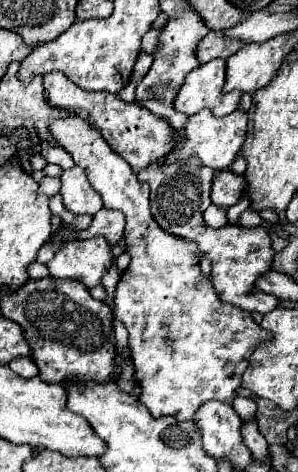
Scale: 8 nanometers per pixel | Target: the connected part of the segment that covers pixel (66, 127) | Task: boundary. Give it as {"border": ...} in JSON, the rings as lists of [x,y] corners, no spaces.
{"border":[[[70,114],[66,118],[56,118],[48,126],[52,138],[60,148],[64,148],[74,162],[86,172],[90,186],[102,196],[106,208],[120,210],[125,216],[125,241],[132,256],[130,266],[124,270],[116,286],[116,318],[128,330],[128,342],[132,350],[132,362],[136,368],[136,380],[140,384],[140,400],[158,418],[171,415],[178,422],[192,421],[198,408],[210,400],[232,404],[236,398],[236,388],[242,384],[242,374],[248,368],[248,356],[254,348],[266,340],[266,330],[262,330],[250,316],[250,312],[226,304],[218,298],[212,280],[204,278],[200,272],[200,258],[194,254],[194,242],[166,234],[150,214],[150,188],[138,182],[130,166],[118,158],[118,154],[104,142],[102,134],[90,126],[84,118]]]}

